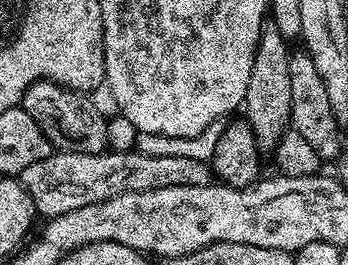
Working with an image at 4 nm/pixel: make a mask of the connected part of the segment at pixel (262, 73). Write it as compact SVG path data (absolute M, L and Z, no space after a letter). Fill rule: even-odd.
M265 21L258 48L254 52L254 68L250 68L250 84L246 84L246 96L242 107L262 152L275 151L278 140L289 129L290 116L290 46L275 24Z

